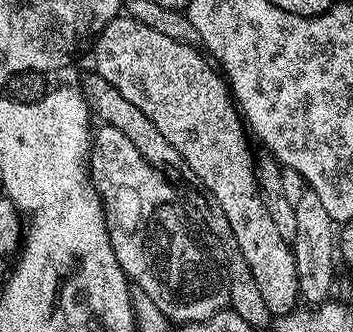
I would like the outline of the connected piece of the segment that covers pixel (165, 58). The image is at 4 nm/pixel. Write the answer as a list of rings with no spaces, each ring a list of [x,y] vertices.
[[[118,16],[105,23],[96,38],[97,43],[93,46],[96,73],[101,74],[107,84],[113,84],[131,104],[135,104],[135,108],[139,108],[139,112],[143,112],[143,116],[147,116],[147,120],[155,124],[155,128],[159,128],[159,132],[163,132],[163,136],[167,136],[175,152],[191,164],[195,176],[199,176],[215,200],[219,200],[219,208],[223,208],[223,216],[227,216],[227,224],[231,224],[231,232],[235,232],[239,252],[243,252],[243,260],[247,260],[247,268],[251,268],[251,276],[255,276],[255,284],[259,284],[259,296],[263,296],[263,304],[267,304],[270,315],[280,316],[298,309],[293,248],[283,240],[283,236],[279,236],[271,216],[267,216],[265,201],[257,188],[255,158],[249,155],[249,146],[245,143],[247,130],[222,75],[197,46],[171,40],[171,36],[163,36],[163,32],[155,32],[155,28],[147,28],[147,24],[139,24],[139,20],[128,16]]]

